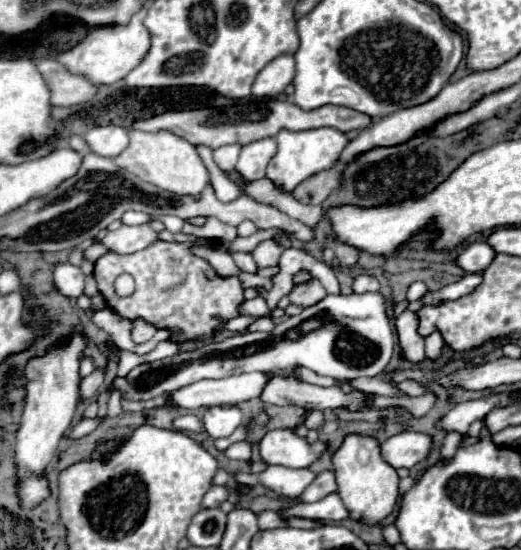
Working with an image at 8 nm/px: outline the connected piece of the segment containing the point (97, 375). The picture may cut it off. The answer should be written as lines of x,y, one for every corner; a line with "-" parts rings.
95,370
91,376
83,378
83,382
81,382
81,400
95,398
99,394
99,388
103,386
103,382
105,382
105,376
103,376
101,370

